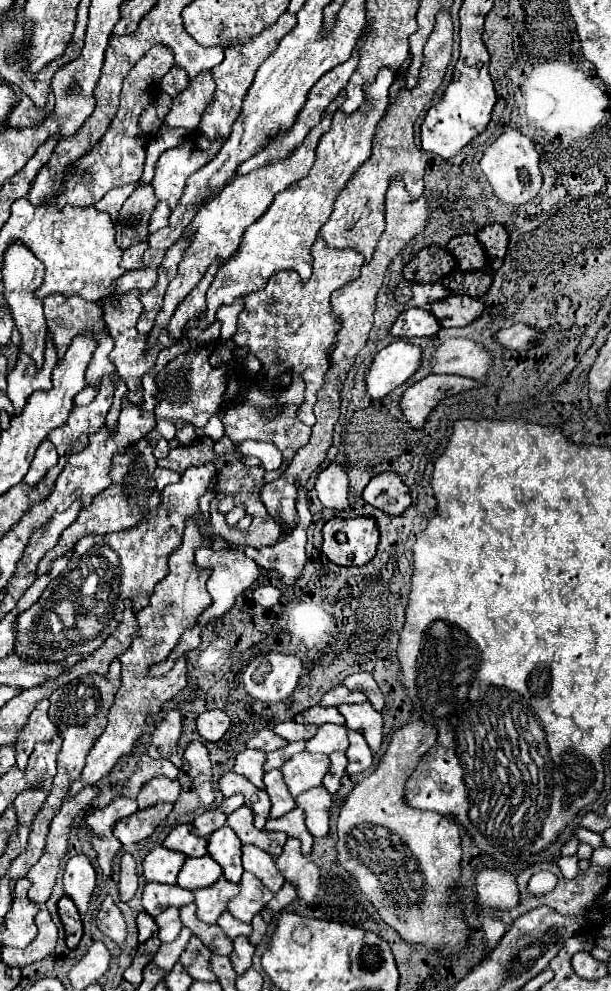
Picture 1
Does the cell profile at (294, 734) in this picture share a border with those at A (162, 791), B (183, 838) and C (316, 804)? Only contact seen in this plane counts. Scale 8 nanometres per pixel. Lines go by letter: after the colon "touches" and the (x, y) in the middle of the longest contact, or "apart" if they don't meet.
A: apart
B: apart
C: apart

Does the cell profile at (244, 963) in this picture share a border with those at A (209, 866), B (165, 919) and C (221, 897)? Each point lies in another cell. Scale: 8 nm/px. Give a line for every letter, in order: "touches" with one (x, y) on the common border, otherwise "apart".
A: apart
B: apart
C: apart

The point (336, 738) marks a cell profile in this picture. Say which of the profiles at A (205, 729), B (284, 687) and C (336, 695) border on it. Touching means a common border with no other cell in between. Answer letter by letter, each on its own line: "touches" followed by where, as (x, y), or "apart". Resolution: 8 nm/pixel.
A: apart
B: apart
C: apart

